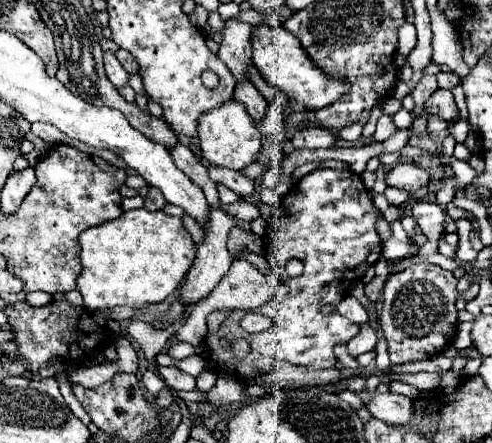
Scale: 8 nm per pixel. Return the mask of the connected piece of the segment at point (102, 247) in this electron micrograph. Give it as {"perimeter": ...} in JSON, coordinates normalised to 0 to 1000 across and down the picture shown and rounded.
{"perimeter":[[[297,470],[252,479],[236,497],[220,497],[211,506],[187,510],[163,528],[163,596],[167,614],[154,632],[163,664],[171,668],[171,691],[179,700],[199,695],[228,695],[228,691],[297,691],[309,682],[329,682],[346,668],[362,641],[370,637],[374,619],[382,614],[394,578],[398,551],[390,546],[386,528],[374,519],[370,497],[358,488],[341,488],[337,479],[301,479]]]}

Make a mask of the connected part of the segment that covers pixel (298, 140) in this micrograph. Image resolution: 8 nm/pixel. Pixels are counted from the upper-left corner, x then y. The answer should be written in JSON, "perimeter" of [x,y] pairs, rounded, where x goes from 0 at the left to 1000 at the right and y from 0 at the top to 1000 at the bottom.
{"perimeter":[[[622,284],[598,298],[593,307],[598,334],[675,334],[683,325],[683,307],[650,284]]]}

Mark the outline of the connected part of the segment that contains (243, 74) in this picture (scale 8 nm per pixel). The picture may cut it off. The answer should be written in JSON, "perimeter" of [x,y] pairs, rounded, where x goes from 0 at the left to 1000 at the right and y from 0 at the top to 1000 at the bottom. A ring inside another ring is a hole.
{"perimeter":[[[467,41],[455,54],[455,68],[451,68],[451,86],[455,90],[447,99],[443,131],[467,153],[467,163],[476,167],[480,181],[504,176],[500,149],[512,135],[508,81],[512,81],[516,63],[520,63],[516,54],[492,50],[484,41]]]}

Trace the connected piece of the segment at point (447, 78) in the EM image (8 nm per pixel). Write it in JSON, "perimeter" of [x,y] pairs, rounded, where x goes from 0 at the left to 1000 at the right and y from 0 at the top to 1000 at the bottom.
{"perimeter":[[[894,163],[886,176],[890,176],[890,194],[911,199],[911,203],[927,199],[939,185],[939,176],[931,167],[923,167],[923,163]]]}

